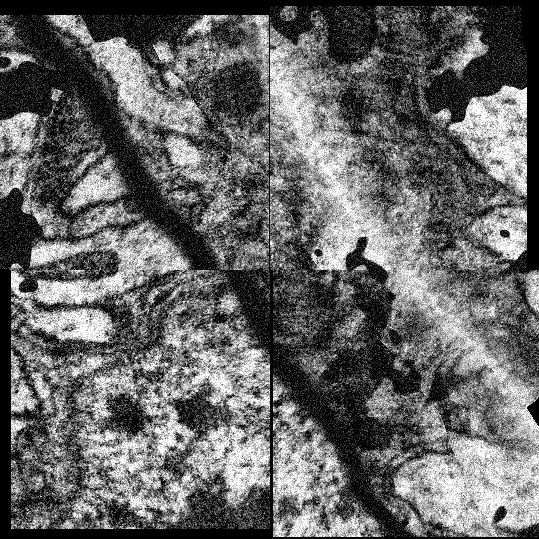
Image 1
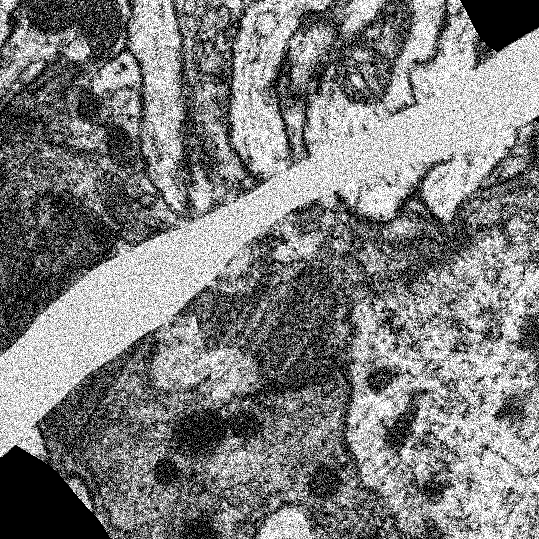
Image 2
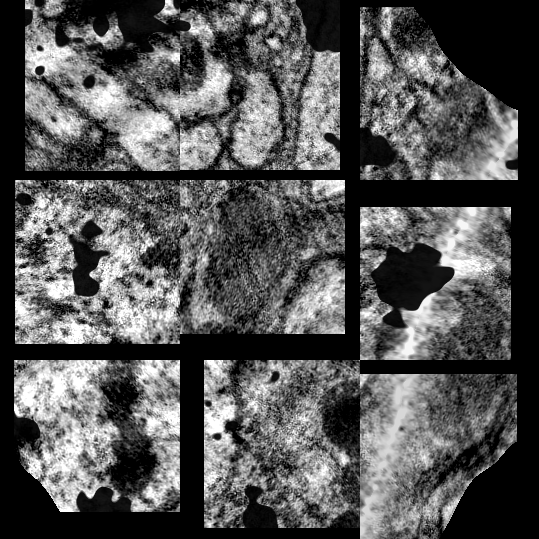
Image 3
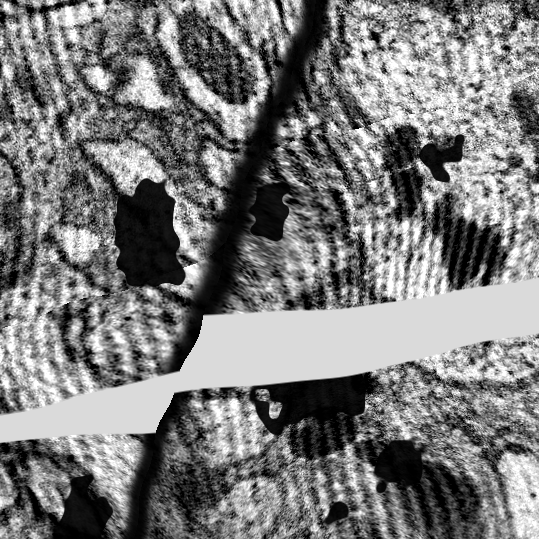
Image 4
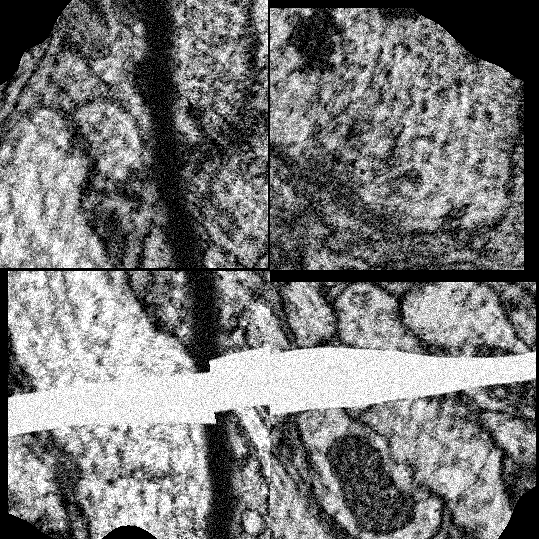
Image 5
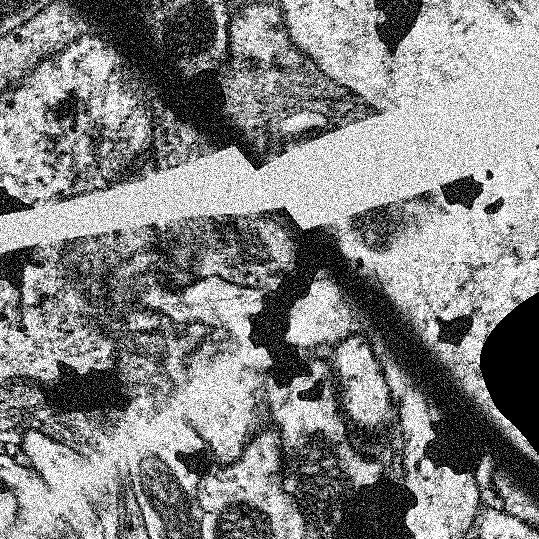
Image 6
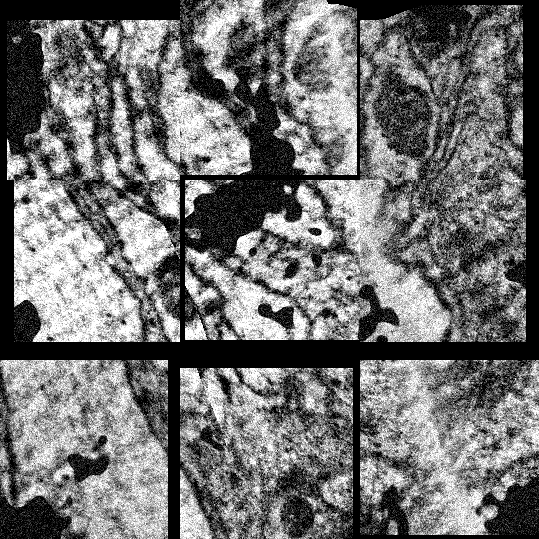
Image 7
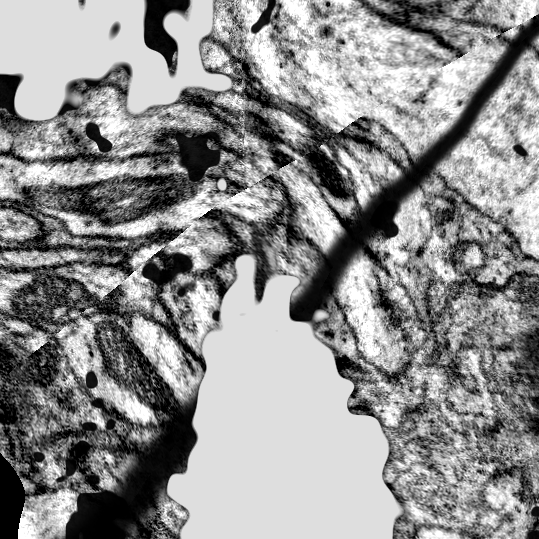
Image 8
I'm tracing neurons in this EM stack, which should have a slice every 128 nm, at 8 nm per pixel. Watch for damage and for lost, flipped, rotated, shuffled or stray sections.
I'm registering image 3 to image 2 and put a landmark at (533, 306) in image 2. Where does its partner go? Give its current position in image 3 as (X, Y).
(54, 250)

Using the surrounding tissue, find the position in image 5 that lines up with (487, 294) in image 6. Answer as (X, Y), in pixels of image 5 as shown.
(131, 491)

